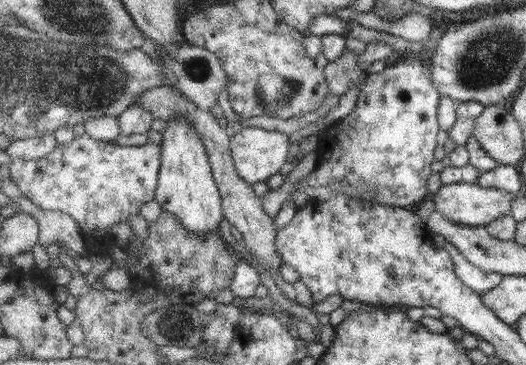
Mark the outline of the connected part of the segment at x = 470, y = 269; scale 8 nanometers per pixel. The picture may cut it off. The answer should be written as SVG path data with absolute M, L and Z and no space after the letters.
M446 242L445 248L452 254L452 259L456 264L456 273L461 277L461 280L480 295L489 292L504 281L504 275L489 273L470 263L454 244Z

